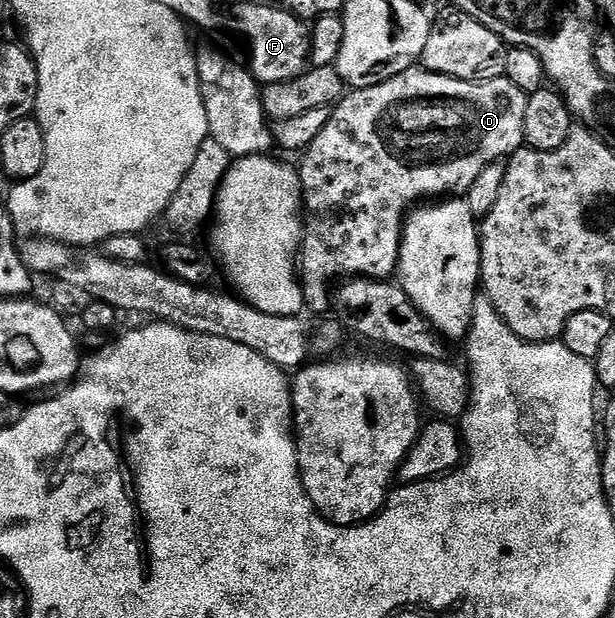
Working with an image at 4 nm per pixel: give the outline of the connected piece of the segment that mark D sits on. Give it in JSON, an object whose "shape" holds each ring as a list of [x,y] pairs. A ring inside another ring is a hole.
{"shape":[[[423,67],[402,71],[394,75],[394,79],[386,79],[386,83],[378,83],[374,87],[345,92],[344,96],[336,102],[330,119],[326,127],[322,127],[318,139],[314,139],[314,143],[310,143],[310,147],[304,150],[302,154],[304,162],[298,165],[300,190],[304,192],[304,242],[300,244],[298,273],[304,286],[305,306],[316,313],[329,312],[330,286],[341,279],[372,277],[375,281],[382,281],[391,278],[397,272],[400,263],[400,241],[404,237],[404,223],[410,210],[429,199],[444,199],[449,195],[467,194],[470,183],[474,183],[474,179],[478,179],[478,175],[482,175],[482,171],[486,171],[490,163],[504,161],[513,153],[517,153],[524,145],[522,119],[526,119],[527,102],[528,94],[514,87],[514,83],[510,83],[510,79],[506,76],[495,77],[489,81],[463,81],[431,73],[429,69]]]}

